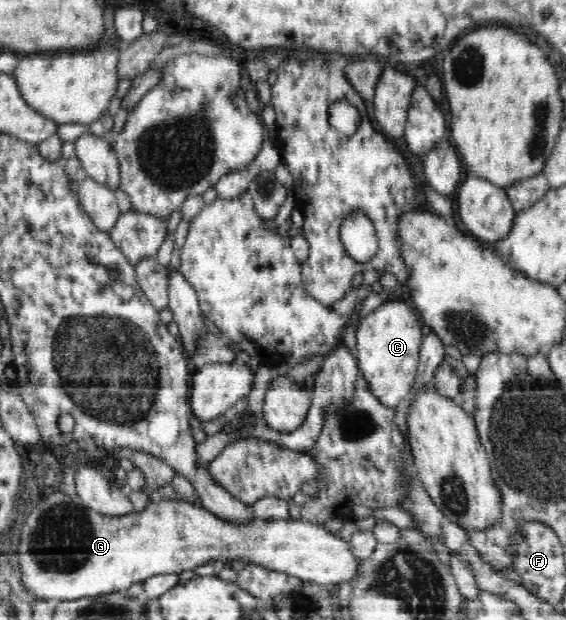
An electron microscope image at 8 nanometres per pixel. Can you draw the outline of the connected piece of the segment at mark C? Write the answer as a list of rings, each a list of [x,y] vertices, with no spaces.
[[[396,295],[362,318],[356,328],[356,359],[360,374],[367,379],[372,395],[385,408],[396,409],[411,392],[419,366],[422,330],[410,301]]]

